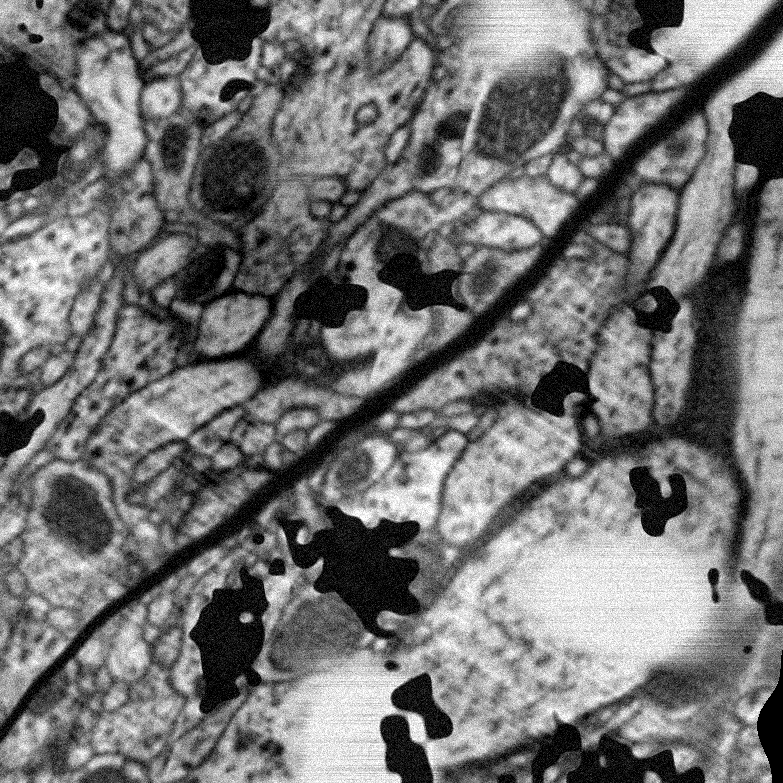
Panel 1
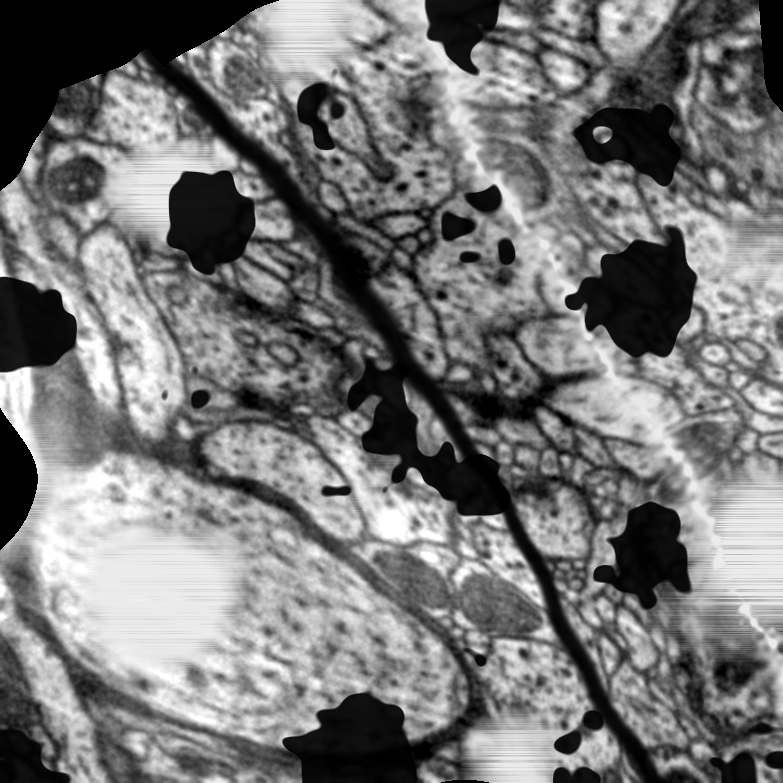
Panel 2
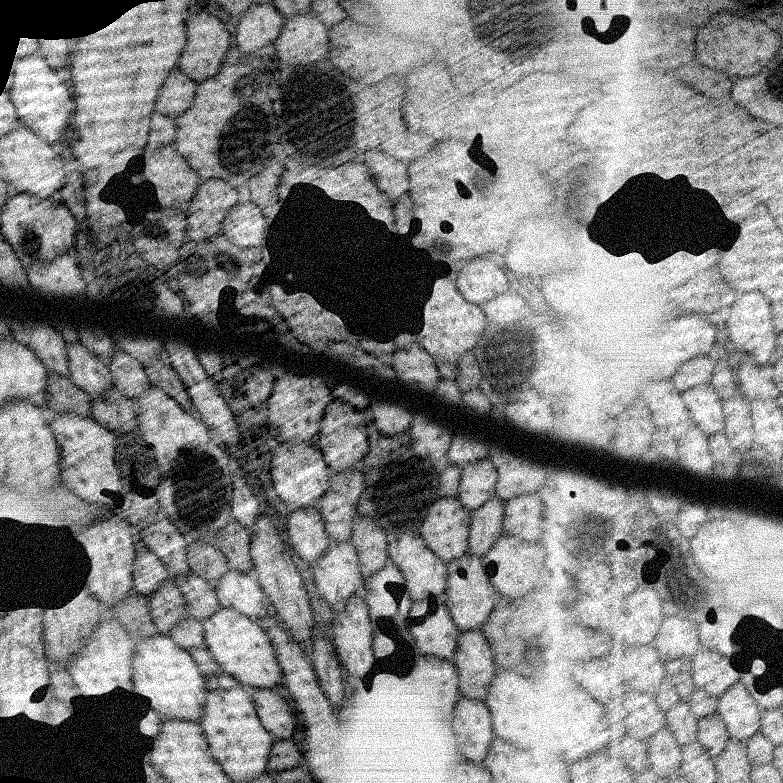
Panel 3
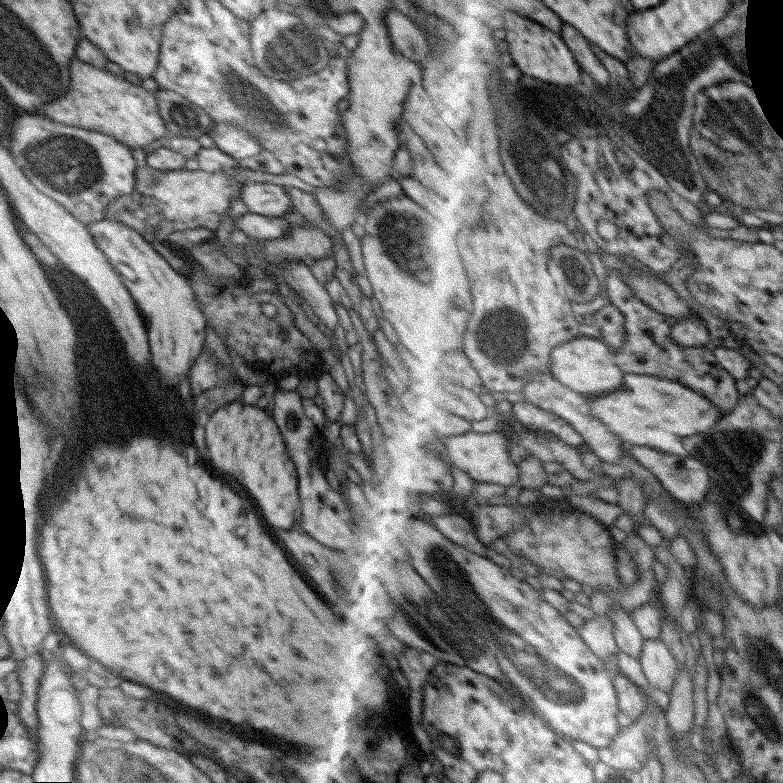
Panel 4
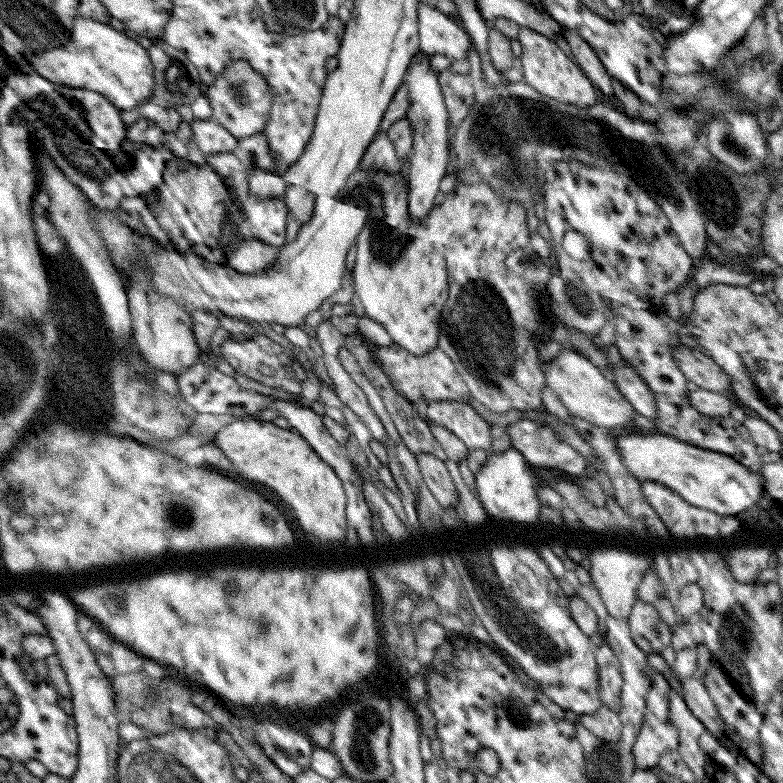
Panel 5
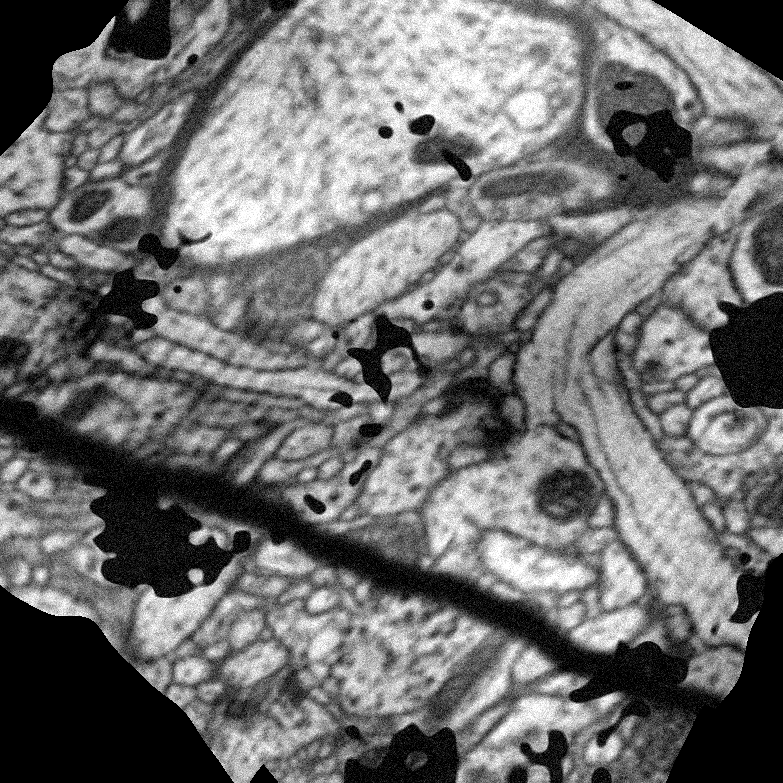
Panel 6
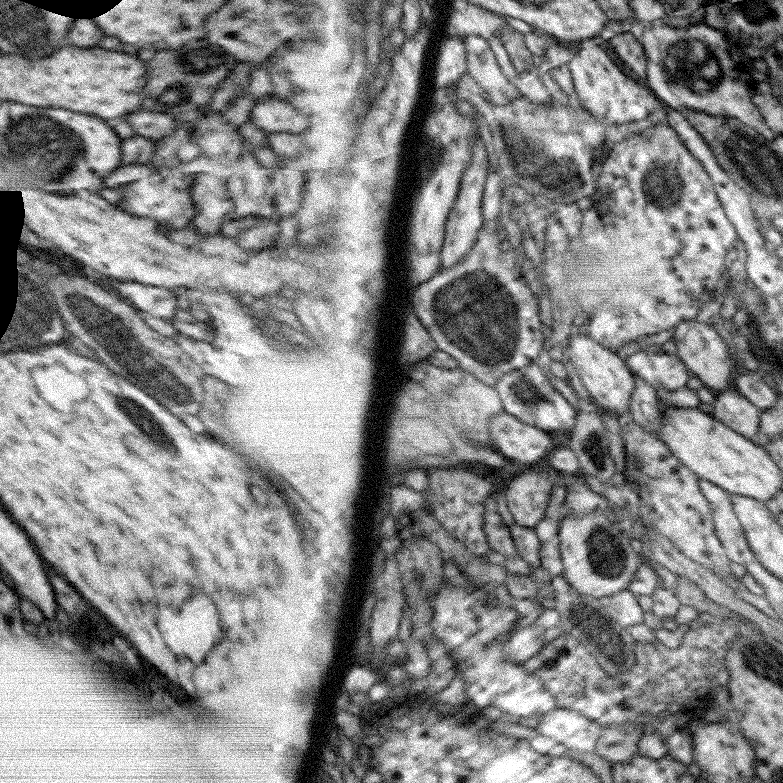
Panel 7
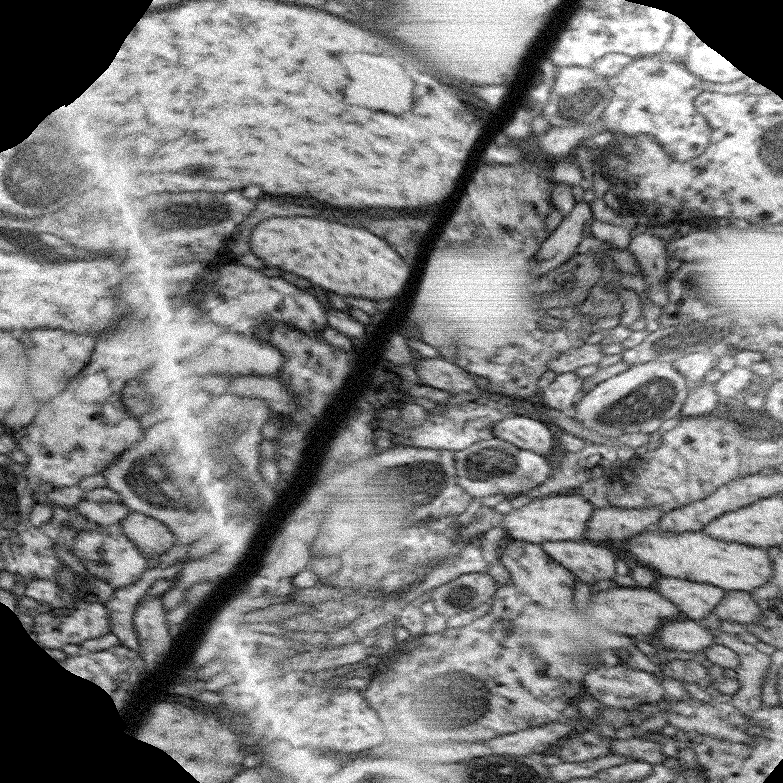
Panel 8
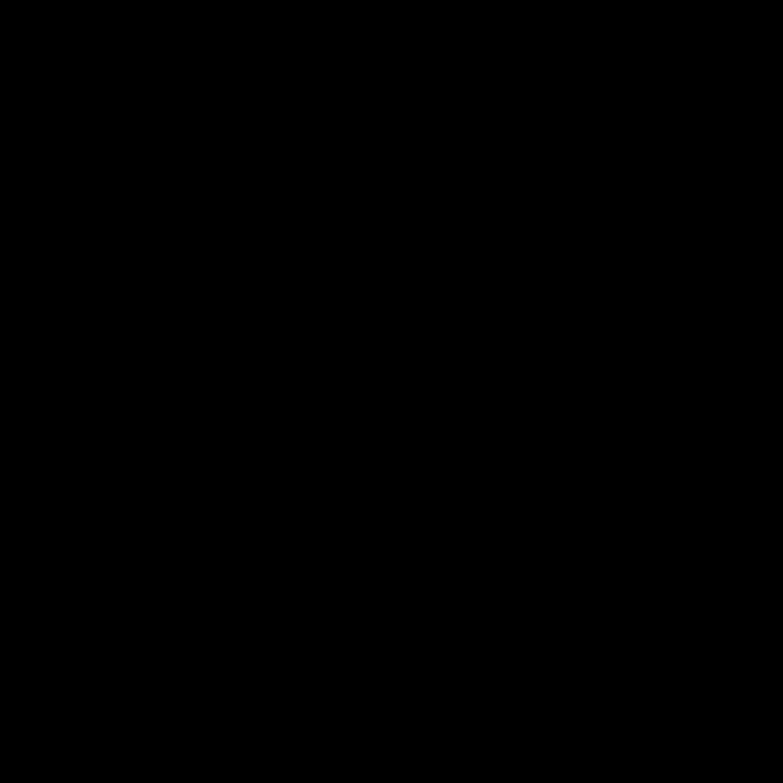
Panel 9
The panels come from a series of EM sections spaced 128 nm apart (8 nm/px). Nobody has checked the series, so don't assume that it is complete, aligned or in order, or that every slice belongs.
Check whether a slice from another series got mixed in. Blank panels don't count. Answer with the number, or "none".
3

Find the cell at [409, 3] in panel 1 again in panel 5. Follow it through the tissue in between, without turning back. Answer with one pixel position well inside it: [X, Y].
[436, 32]

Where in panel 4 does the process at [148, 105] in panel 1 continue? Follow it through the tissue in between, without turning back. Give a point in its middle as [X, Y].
[579, 45]

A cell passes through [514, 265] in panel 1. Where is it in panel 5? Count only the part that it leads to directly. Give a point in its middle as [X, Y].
[250, 257]

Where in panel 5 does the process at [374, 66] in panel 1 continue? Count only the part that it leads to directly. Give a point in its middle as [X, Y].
[429, 164]

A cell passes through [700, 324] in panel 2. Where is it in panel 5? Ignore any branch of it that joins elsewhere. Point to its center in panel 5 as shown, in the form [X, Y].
[714, 405]

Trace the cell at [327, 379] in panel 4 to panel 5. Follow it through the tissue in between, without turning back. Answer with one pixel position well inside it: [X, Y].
[362, 434]

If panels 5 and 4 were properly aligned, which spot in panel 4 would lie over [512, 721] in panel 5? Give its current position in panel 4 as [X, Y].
[516, 749]

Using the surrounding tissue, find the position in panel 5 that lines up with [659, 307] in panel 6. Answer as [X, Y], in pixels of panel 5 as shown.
[209, 244]

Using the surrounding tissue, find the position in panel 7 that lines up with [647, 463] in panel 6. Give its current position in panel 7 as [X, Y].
[386, 113]

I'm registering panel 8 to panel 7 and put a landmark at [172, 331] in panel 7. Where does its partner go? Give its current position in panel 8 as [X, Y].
[171, 275]

